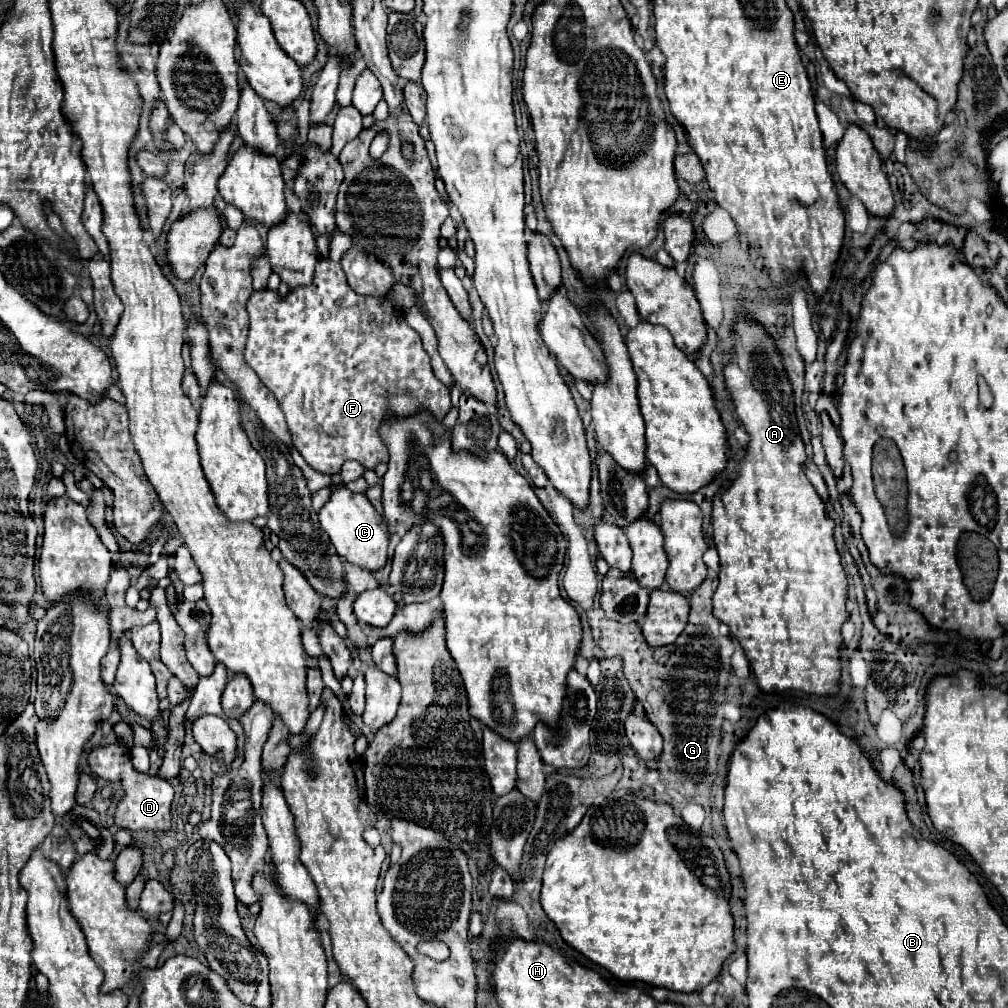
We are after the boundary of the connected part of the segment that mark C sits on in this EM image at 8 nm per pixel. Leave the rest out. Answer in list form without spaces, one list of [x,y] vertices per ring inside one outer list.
[[[330,484],[328,488],[330,488],[330,498],[318,512],[318,518],[322,530],[328,534],[336,552],[360,568],[368,568],[368,570],[382,568],[388,560],[386,554],[388,526],[382,514],[376,512],[376,508],[370,504],[366,494],[356,494],[346,484]]]

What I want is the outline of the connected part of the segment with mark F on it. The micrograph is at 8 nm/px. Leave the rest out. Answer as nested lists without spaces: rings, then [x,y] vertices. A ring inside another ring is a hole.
[[[322,258],[316,264],[312,286],[290,290],[284,300],[272,290],[254,292],[246,310],[250,314],[250,334],[244,358],[264,386],[276,396],[290,434],[294,436],[294,446],[318,472],[340,472],[344,460],[358,460],[370,470],[374,470],[378,462],[386,462],[388,450],[378,436],[378,426],[386,410],[392,410],[398,416],[410,416],[424,404],[442,420],[444,406],[446,412],[452,406],[448,388],[432,372],[430,356],[422,348],[420,334],[404,322],[400,312],[396,312],[386,298],[378,300],[350,290],[344,270],[328,258]],[[314,316],[318,316],[318,326],[312,322]]]

